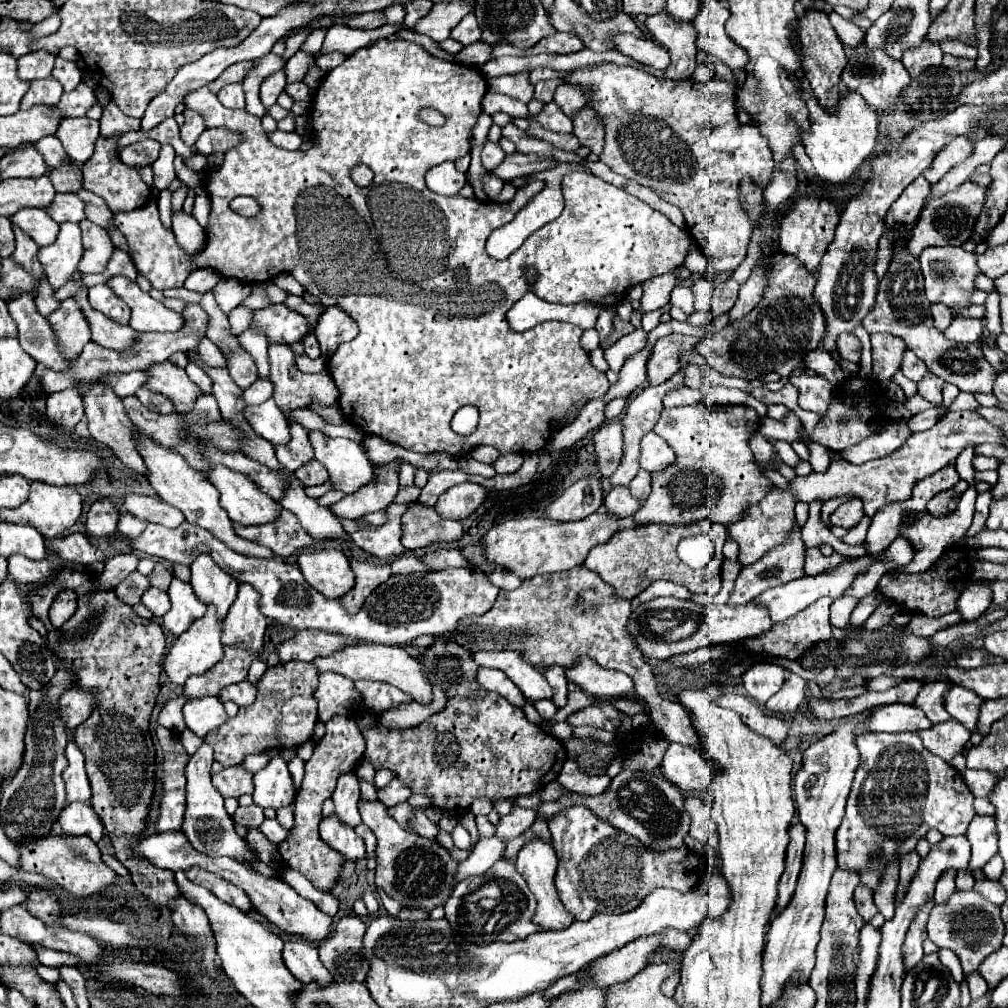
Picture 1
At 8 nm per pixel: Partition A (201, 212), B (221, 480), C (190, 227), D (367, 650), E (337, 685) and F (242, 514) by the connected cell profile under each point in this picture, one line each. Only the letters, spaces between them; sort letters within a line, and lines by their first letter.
A
B F
C
D
E

